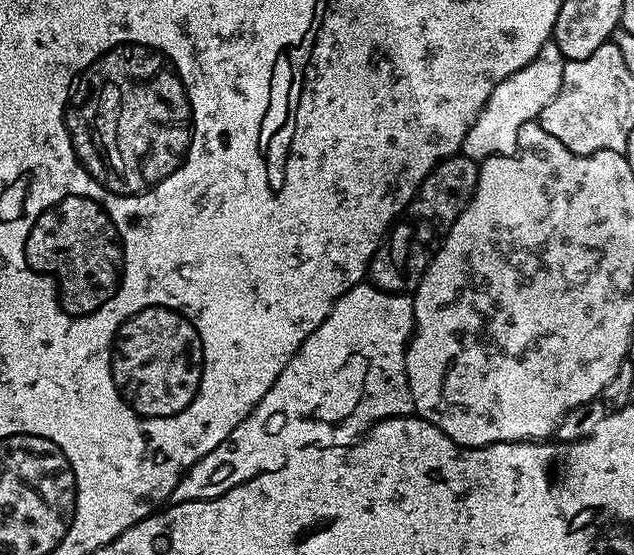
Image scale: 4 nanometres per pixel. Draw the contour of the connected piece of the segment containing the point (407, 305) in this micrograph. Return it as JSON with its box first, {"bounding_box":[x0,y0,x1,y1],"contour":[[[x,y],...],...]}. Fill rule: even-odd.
{"bounding_box":[169,282,414,504],"contour":[[[369,282],[352,286],[352,290],[345,292],[334,303],[328,318],[324,318],[324,322],[320,322],[320,326],[316,326],[316,330],[312,330],[312,334],[308,334],[308,338],[304,338],[300,350],[296,350],[296,354],[288,362],[288,366],[284,366],[284,370],[280,370],[280,378],[276,378],[276,382],[272,382],[268,394],[264,394],[264,398],[260,398],[260,402],[251,410],[248,418],[244,418],[244,422],[240,422],[240,426],[236,426],[236,430],[232,430],[232,434],[228,434],[228,438],[224,438],[224,442],[220,442],[220,446],[216,446],[216,450],[204,454],[204,458],[200,458],[200,462],[193,464],[182,475],[180,482],[176,482],[176,490],[172,490],[169,503],[179,504],[180,502],[196,502],[197,500],[220,498],[220,494],[224,494],[228,490],[232,490],[236,486],[256,478],[261,472],[271,472],[280,466],[284,466],[284,462],[291,454],[299,452],[302,448],[348,446],[367,432],[372,424],[377,424],[379,420],[387,420],[393,416],[411,415],[414,412],[414,403],[412,402],[412,394],[408,386],[408,378],[406,377],[406,345],[409,344],[413,331],[414,302],[409,295],[401,292],[381,292],[375,284]]]}

